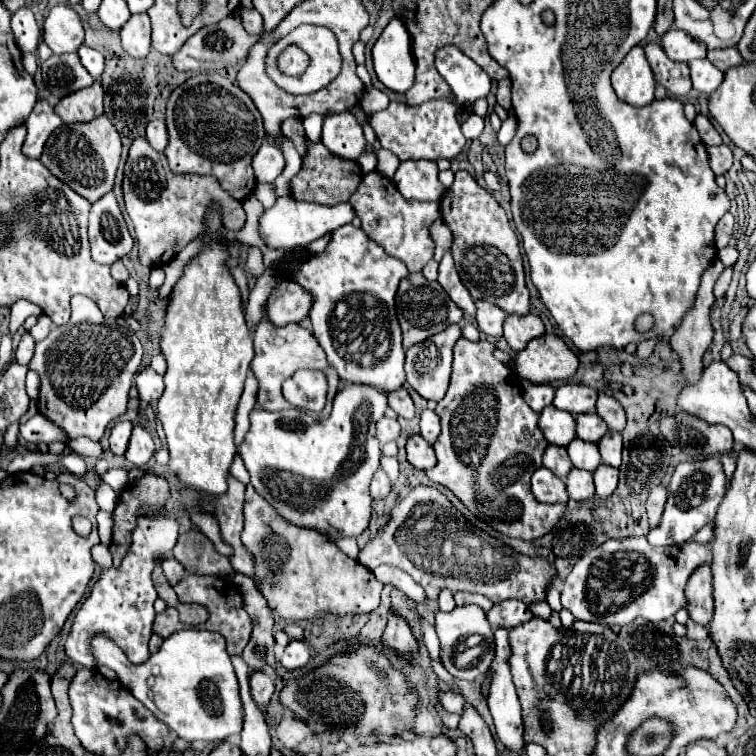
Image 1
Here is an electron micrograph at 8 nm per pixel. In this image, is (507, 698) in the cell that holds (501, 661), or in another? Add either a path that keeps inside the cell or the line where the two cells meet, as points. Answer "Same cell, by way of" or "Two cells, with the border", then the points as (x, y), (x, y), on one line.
Same cell, by way of (508, 697)

